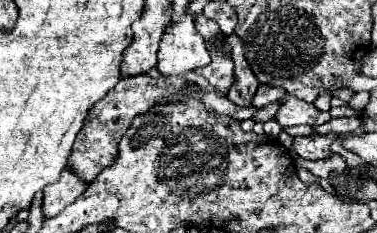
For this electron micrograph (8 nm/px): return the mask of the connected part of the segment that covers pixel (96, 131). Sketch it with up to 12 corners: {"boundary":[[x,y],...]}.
{"boundary":[[148,74],[118,82],[90,110],[70,170],[92,182],[130,120],[182,98],[186,80]]}

